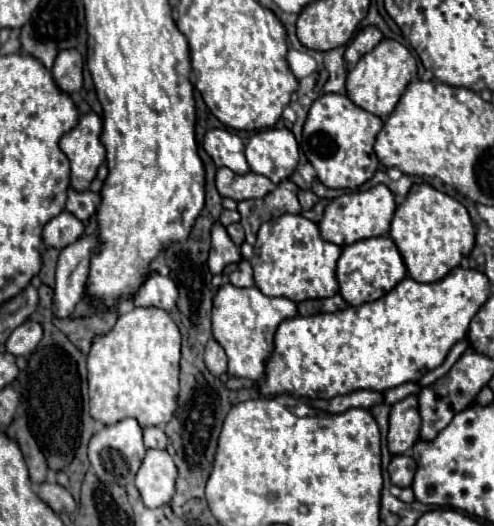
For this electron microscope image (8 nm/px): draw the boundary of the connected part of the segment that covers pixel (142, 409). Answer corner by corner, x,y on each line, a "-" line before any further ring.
133,307
117,317
113,329
93,339
87,369
89,369
89,399
93,419
109,425
125,417
135,417
141,427
165,425
175,411
179,393
179,357
181,357
181,335
165,309
159,307

